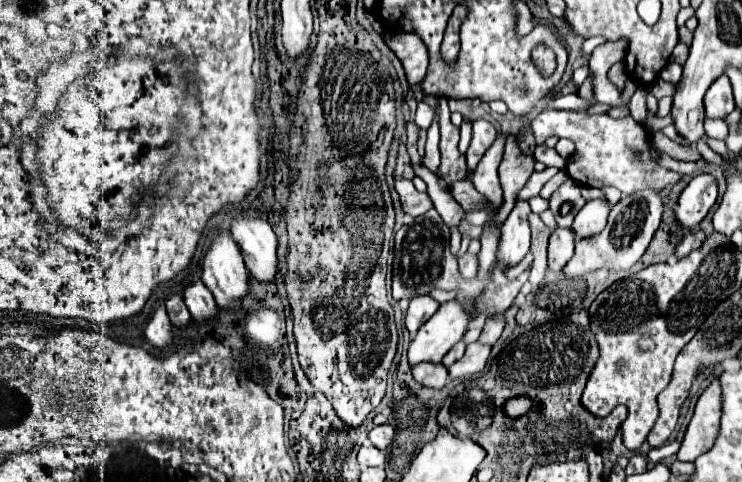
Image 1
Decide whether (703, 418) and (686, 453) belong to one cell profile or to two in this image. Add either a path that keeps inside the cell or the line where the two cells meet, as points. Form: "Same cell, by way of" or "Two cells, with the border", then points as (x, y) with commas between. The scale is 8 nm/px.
Same cell, by way of (695, 434)

